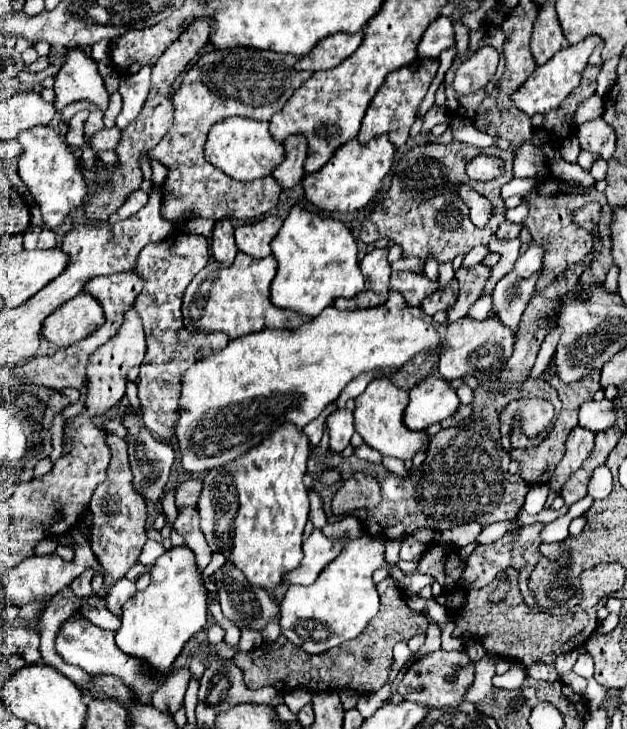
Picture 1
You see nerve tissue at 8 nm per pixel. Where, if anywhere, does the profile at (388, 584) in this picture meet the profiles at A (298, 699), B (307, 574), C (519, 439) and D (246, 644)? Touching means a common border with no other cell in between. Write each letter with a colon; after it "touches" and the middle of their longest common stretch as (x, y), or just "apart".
A: touches (298, 687)
B: apart
C: apart
D: touches (250, 650)

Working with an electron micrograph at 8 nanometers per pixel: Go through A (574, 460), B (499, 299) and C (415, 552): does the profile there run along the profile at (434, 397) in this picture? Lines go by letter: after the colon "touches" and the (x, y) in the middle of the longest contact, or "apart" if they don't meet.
A: apart
B: apart
C: apart

